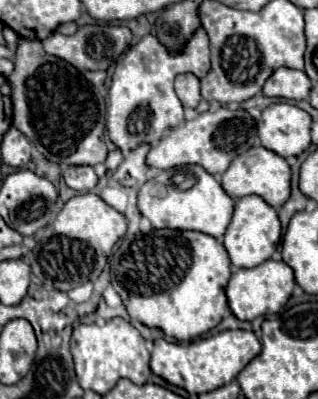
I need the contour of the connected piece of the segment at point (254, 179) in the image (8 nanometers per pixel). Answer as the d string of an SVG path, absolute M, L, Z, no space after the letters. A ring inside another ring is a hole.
M252 147L230 163L226 173L222 175L222 187L232 199L240 199L246 195L258 195L270 207L278 209L290 197L290 167L288 167L286 159L276 155L274 151L268 151L264 147Z

